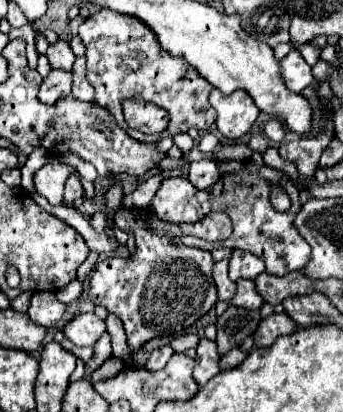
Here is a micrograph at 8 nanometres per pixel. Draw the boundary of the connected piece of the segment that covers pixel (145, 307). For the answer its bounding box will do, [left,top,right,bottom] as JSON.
[89,211,231,357]

